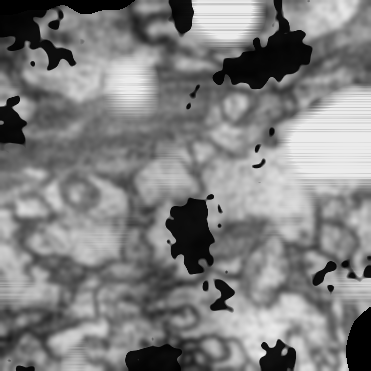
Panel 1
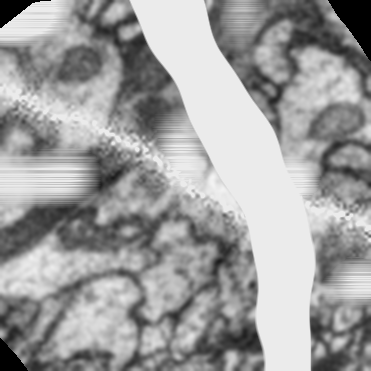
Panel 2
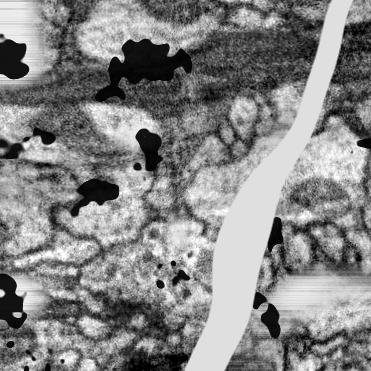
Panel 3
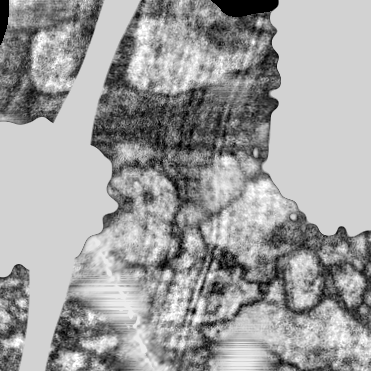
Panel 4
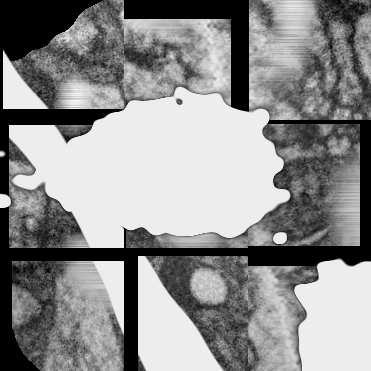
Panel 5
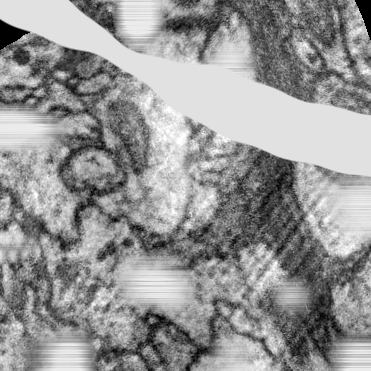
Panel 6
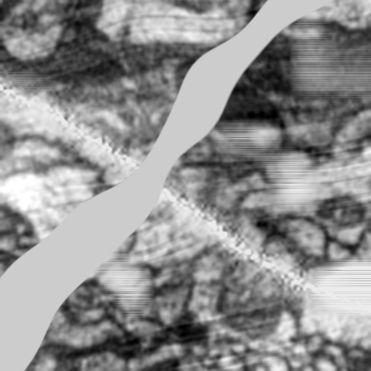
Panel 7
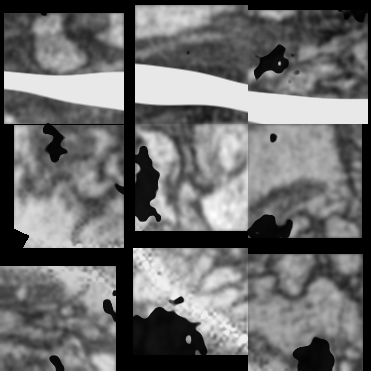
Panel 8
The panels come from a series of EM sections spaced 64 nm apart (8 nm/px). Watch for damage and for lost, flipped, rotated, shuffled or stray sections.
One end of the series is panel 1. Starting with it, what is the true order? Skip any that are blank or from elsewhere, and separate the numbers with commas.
1, 8, 4, 6, 3, 2, 7, 5

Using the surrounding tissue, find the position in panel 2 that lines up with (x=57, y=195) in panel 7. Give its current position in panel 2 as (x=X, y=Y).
(x=114, y=310)

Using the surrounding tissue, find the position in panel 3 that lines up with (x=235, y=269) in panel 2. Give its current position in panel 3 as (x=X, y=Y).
(x=166, y=244)

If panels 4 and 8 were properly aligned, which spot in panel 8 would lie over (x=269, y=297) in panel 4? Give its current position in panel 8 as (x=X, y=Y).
(x=267, y=292)

